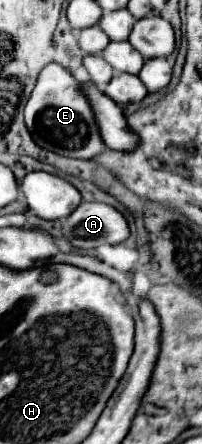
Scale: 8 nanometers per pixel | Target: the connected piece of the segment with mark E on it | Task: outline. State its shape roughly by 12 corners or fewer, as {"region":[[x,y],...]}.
{"region":[[50,63],[26,103],[38,147],[104,151],[82,83]]}

